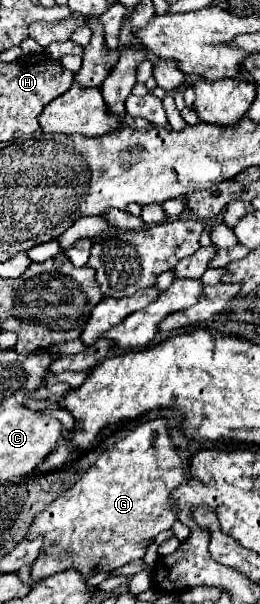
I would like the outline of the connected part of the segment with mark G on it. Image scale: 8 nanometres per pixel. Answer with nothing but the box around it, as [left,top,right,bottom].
[24,418,186,580]

